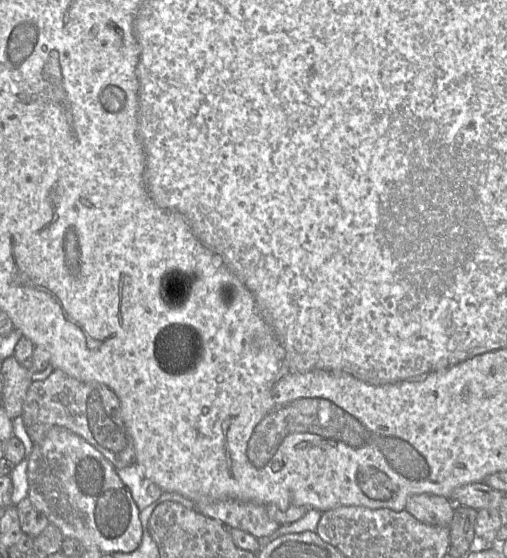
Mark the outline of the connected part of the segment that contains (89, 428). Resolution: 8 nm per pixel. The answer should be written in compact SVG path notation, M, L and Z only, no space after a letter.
M54 369L45 380L32 381L23 403L25 430L32 443L40 443L53 426L67 428L96 448L116 470L136 462L134 442L120 413L120 401L106 385L81 382Z

